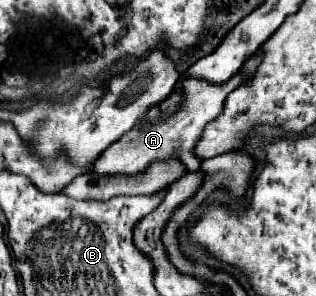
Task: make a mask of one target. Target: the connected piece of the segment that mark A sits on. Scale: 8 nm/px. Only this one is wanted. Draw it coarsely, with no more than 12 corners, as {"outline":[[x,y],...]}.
{"outline":[[183,81],[175,115],[153,107],[87,173],[145,173],[173,157],[187,173],[205,123],[243,81]]}

